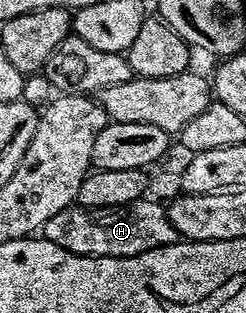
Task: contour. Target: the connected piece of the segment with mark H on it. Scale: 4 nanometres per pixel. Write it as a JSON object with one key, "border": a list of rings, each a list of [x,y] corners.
{"border":[[[143,199],[133,201],[120,207],[108,207],[107,209],[83,209],[81,207],[71,207],[64,211],[56,211],[48,223],[44,223],[40,233],[43,238],[60,247],[64,251],[75,253],[81,257],[131,257],[140,255],[144,251],[152,251],[161,245],[171,245],[180,240],[176,227],[172,225],[172,219],[168,219],[166,214],[166,205]]]}

